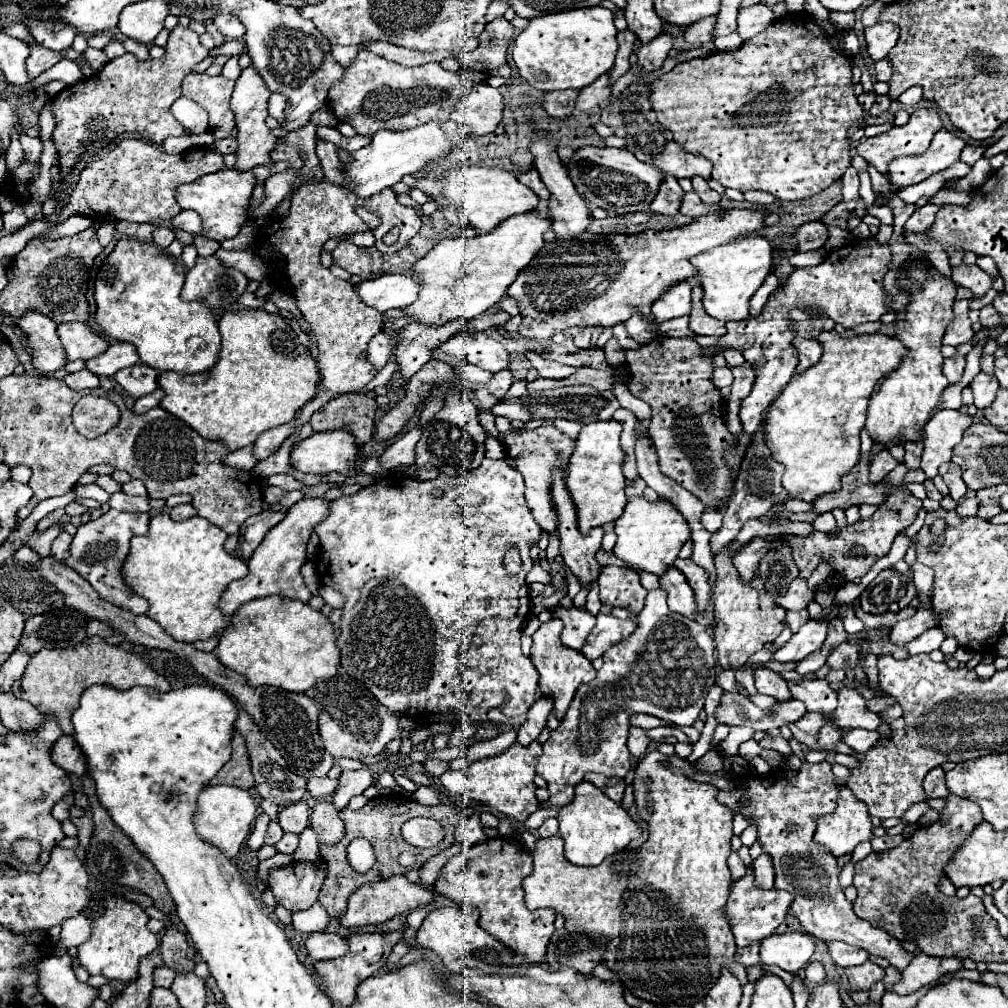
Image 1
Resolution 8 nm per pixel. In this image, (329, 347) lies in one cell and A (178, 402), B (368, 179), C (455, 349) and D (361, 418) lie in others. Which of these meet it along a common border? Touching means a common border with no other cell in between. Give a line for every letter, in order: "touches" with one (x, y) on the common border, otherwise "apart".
A: touches (319, 373)
B: touches (369, 196)
C: apart
D: touches (347, 392)

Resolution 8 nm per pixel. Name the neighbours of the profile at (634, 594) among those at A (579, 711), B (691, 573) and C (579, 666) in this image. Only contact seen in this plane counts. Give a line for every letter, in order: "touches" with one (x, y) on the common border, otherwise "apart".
A: touches (643, 605)
B: apart
C: apart

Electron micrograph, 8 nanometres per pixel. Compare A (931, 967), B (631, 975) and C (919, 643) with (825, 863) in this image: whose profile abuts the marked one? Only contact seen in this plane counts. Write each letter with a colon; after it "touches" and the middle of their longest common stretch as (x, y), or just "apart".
A: touches (910, 962)
B: touches (724, 804)
C: apart

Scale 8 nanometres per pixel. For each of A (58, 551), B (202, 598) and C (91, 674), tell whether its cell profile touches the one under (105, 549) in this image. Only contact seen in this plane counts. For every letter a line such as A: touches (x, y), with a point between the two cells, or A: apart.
A: touches (69, 549)
B: touches (127, 558)
C: apart

